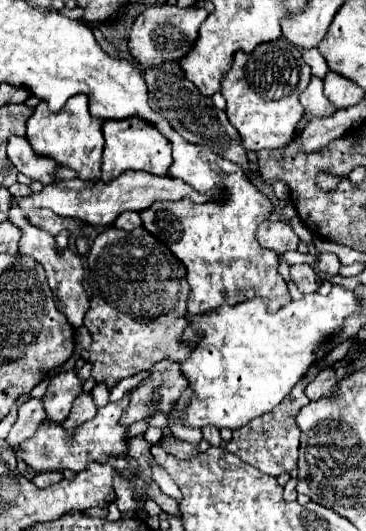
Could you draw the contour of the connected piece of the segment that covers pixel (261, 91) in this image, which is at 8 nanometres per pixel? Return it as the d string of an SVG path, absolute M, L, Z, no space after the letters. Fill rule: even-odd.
M283 36L273 42L259 44L253 52L235 54L233 66L221 82L221 94L227 100L225 112L249 152L283 148L293 140L297 122L301 120L299 94L307 88L309 80L311 68L301 58L301 48Z

